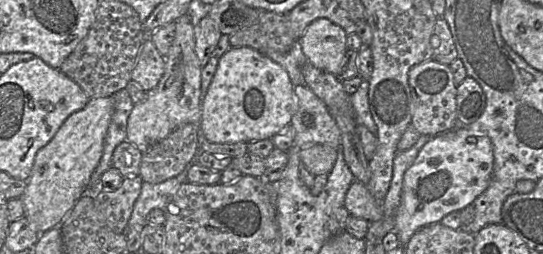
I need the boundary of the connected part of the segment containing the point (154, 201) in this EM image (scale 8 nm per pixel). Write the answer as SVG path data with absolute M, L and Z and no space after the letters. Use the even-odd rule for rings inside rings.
M189 164L179 175L160 183L143 181L140 194L133 205L127 229L134 225L144 226L147 224L147 216L154 208L160 208L164 211L181 183L187 181L187 171L190 166L191 164Z

